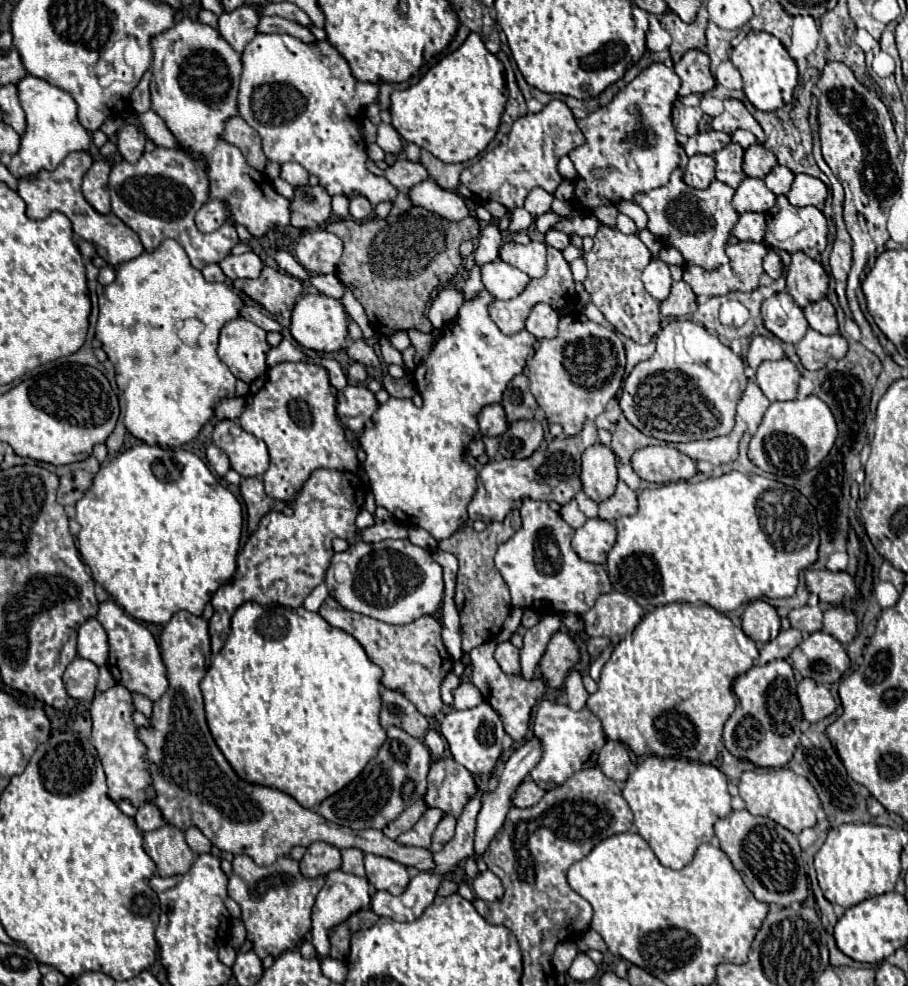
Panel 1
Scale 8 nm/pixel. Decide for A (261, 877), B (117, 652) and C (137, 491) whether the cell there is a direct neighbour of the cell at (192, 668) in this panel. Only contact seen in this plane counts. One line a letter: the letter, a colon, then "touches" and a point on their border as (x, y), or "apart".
A: touches (261, 865)
B: touches (165, 673)
C: touches (179, 611)

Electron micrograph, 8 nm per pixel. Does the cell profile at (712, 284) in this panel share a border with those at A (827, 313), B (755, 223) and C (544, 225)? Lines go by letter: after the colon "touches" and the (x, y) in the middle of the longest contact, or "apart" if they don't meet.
A: apart
B: touches (748, 241)
C: apart

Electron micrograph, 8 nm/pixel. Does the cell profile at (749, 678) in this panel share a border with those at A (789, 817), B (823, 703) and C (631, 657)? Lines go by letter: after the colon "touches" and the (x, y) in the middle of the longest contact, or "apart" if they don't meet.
A: touches (772, 768)
B: touches (799, 700)
C: touches (734, 699)

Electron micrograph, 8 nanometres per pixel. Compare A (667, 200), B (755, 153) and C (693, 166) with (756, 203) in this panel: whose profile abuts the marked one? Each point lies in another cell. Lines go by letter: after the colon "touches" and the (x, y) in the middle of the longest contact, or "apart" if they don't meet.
A: touches (732, 202)
B: touches (755, 177)
C: apart

